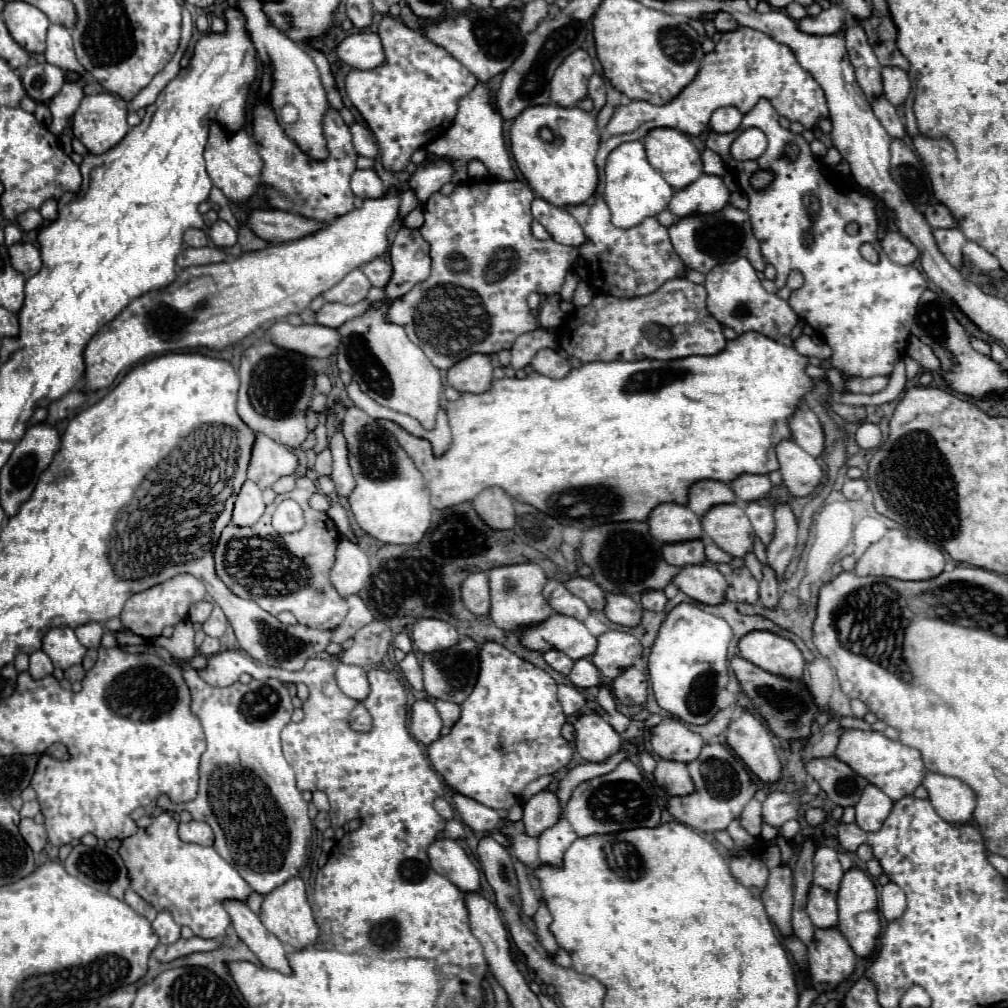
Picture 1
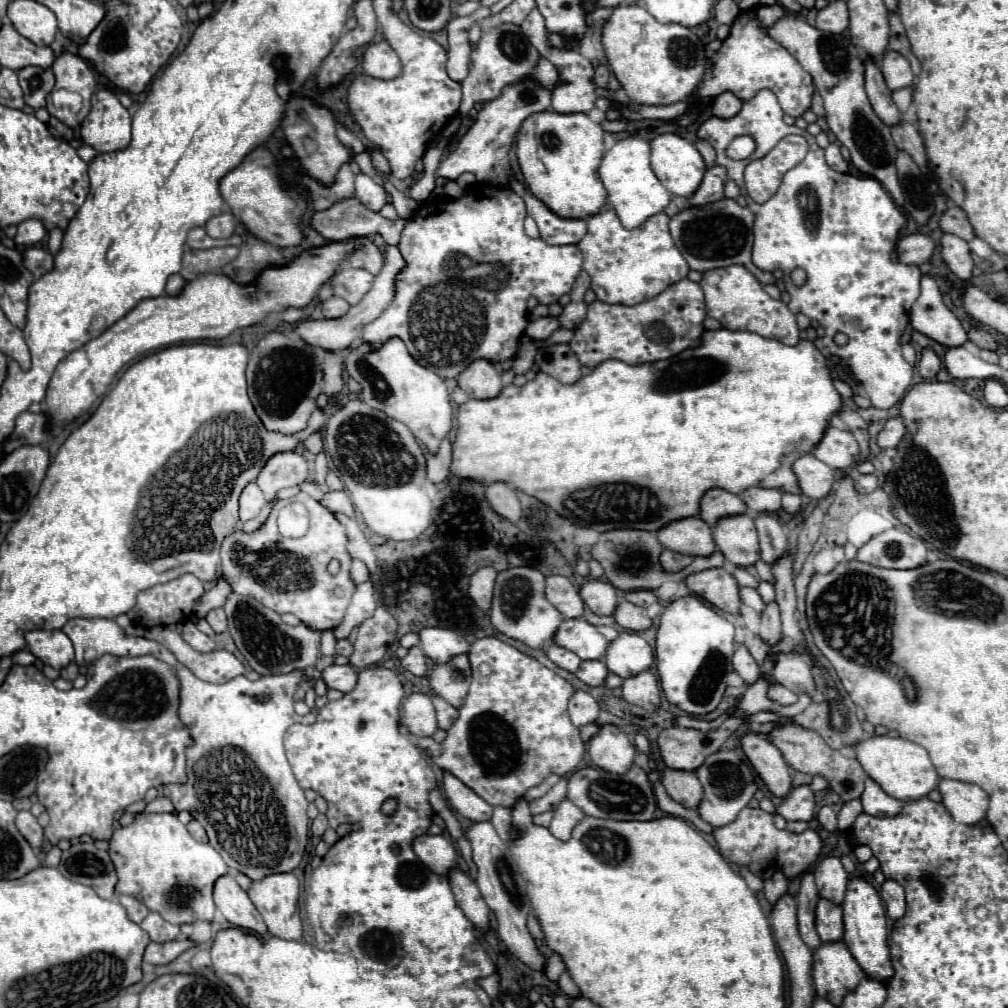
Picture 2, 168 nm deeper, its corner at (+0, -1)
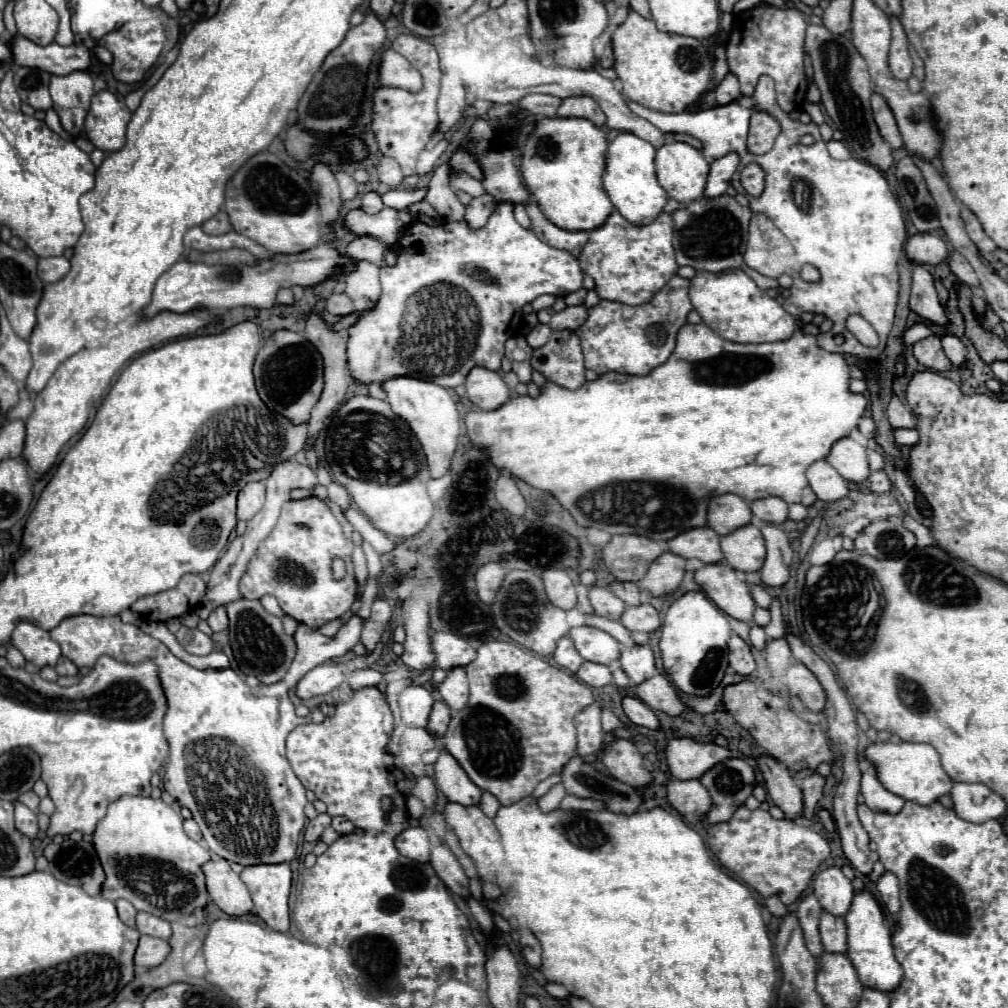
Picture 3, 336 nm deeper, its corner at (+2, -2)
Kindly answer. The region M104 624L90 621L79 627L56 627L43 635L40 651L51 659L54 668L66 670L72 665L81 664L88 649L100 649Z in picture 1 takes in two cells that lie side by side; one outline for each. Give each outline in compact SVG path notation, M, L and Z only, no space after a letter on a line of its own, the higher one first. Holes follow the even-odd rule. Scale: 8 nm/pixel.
M90 621L85 625L79 625L74 627L74 633L80 642L80 645L88 649L100 649L101 648L101 637L105 632L104 624Z
M64 626L48 629L45 632L40 651L44 651L49 656L54 668L66 670L72 665L81 664L88 650L80 645L74 628Z

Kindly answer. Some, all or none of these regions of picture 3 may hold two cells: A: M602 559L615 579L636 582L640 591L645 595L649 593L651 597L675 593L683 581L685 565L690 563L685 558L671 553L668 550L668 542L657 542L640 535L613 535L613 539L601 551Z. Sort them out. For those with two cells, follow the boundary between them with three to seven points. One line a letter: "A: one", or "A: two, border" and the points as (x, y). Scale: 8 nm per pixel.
A: two, border (668, 550), (664, 551), (650, 563), (648, 569), (638, 582)

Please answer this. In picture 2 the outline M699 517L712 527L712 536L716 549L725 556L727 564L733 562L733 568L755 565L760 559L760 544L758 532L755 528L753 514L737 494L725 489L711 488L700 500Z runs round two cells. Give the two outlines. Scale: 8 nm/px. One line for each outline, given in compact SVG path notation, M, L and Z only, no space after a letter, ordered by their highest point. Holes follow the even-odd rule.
M711 488L701 497L699 517L711 527L715 526L719 518L743 513L749 513L743 499L725 489Z
M735 514L719 518L712 527L716 549L725 556L733 568L755 565L760 559L760 544L753 514Z

